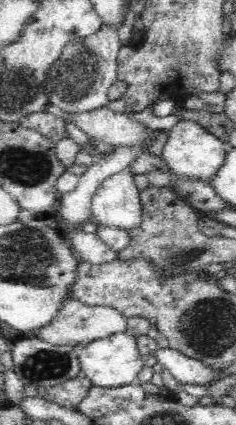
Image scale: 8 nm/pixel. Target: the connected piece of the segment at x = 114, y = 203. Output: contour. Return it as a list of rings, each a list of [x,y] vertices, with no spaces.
[[[130,172],[112,174],[94,194],[91,215],[97,225],[128,231],[142,223],[140,191]]]

